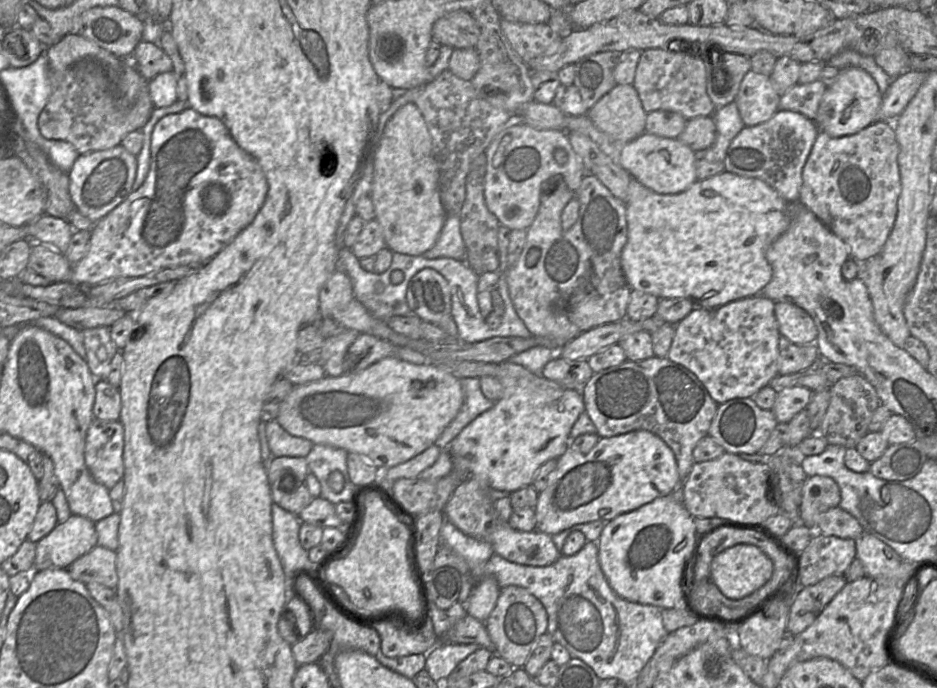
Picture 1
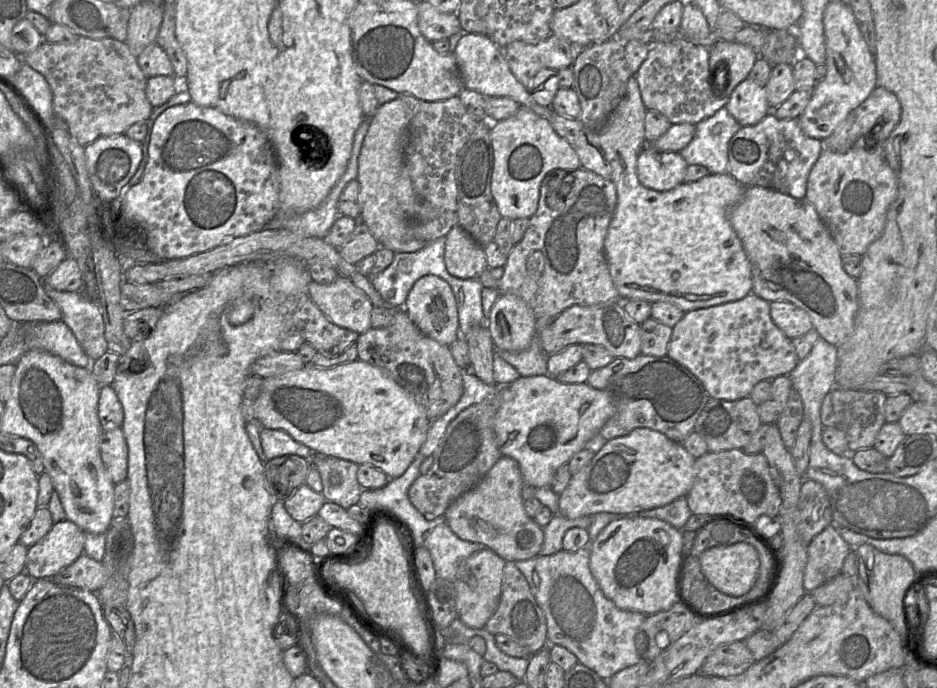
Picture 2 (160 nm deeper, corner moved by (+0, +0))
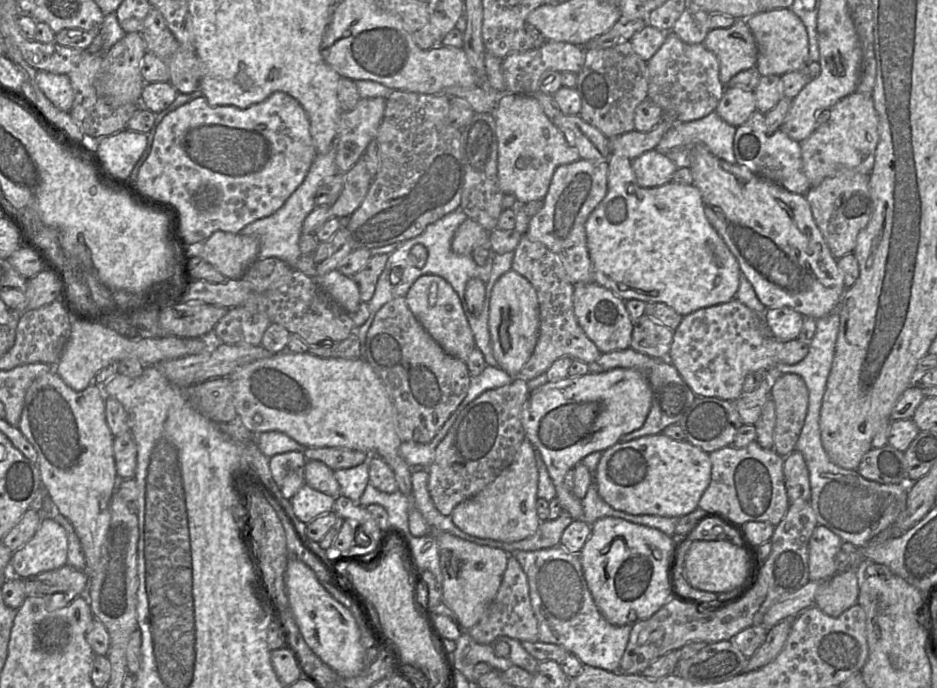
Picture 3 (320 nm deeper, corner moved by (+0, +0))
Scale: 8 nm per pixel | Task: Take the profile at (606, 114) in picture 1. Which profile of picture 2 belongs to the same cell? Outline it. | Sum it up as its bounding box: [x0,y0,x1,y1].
[597,76,752,313]

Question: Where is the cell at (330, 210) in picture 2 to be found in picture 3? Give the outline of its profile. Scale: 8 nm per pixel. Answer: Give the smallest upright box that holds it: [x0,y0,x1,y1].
[239,136,338,267]

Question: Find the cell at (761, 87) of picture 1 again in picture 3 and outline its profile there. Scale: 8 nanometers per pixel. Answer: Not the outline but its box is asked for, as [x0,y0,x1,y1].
[715,87,757,127]

